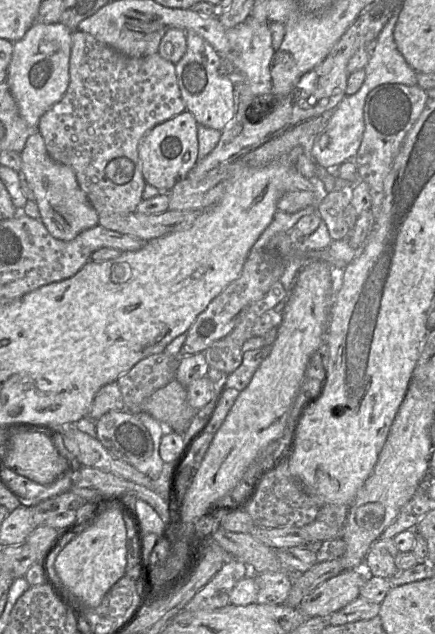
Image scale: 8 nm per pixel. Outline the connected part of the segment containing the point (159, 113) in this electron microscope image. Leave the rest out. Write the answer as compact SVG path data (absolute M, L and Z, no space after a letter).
M72 31L71 55L69 61L69 85L62 99L49 108L40 118L36 130L44 140L44 144L51 158L61 164L73 169L77 183L85 193L87 199L94 207L98 216L125 215L134 213L138 204L142 201L142 193L145 187L145 180L142 175L138 148L142 138L152 128L186 111L185 103L181 97L177 83L175 65L163 59L159 53L144 58L132 58L121 54L108 45L98 41L88 33Z

